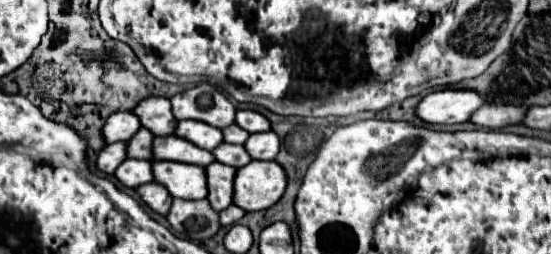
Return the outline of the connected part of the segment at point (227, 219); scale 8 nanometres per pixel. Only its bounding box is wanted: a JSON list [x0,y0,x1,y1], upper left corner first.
[220,205,244,225]

